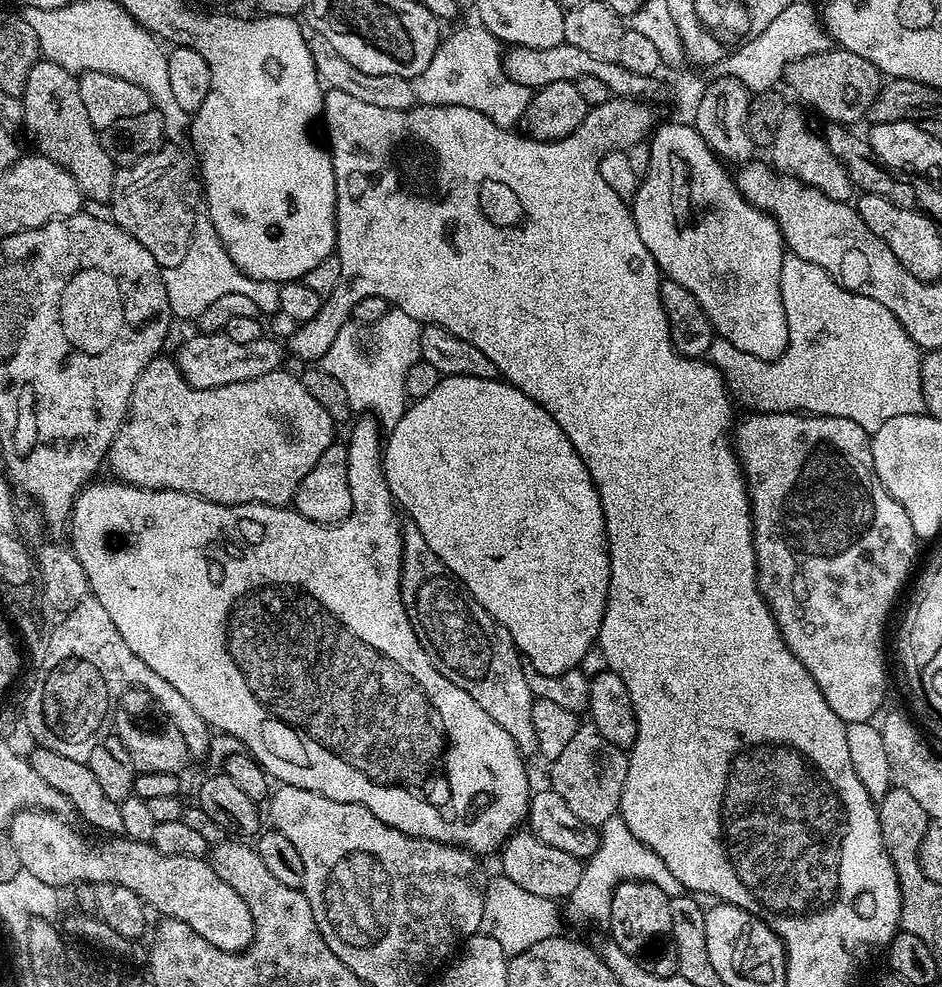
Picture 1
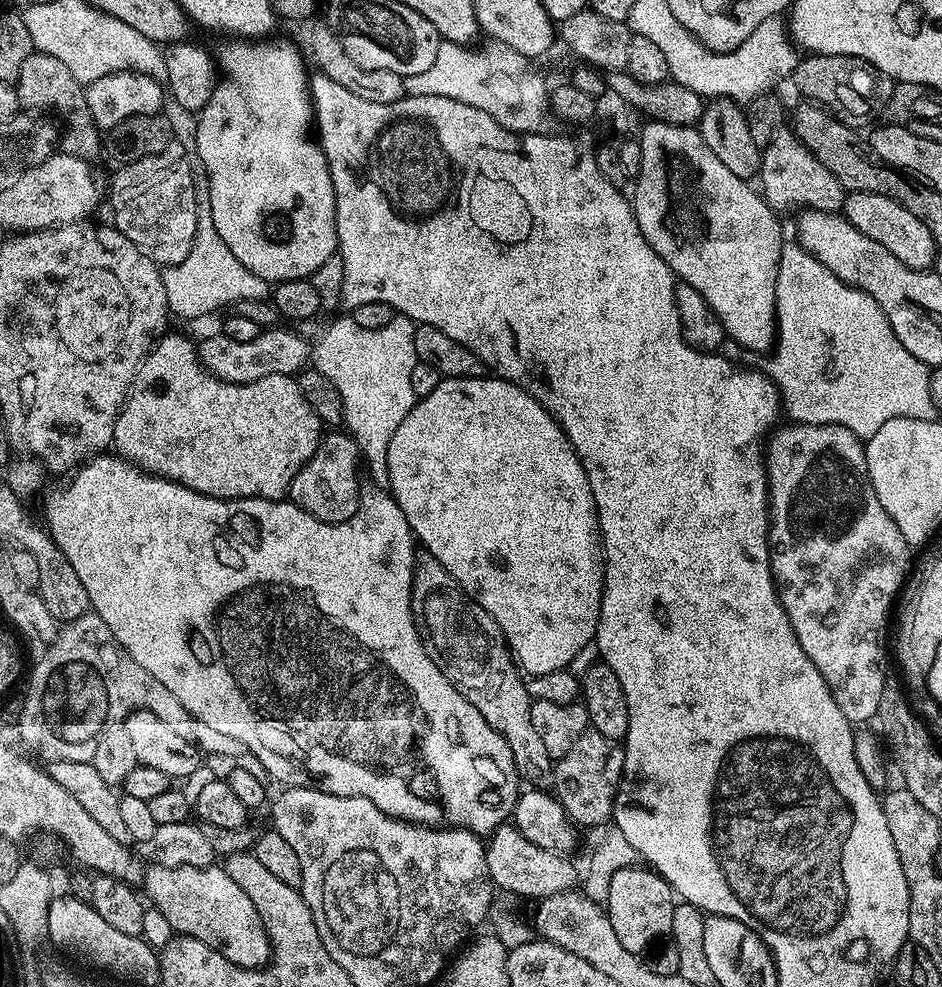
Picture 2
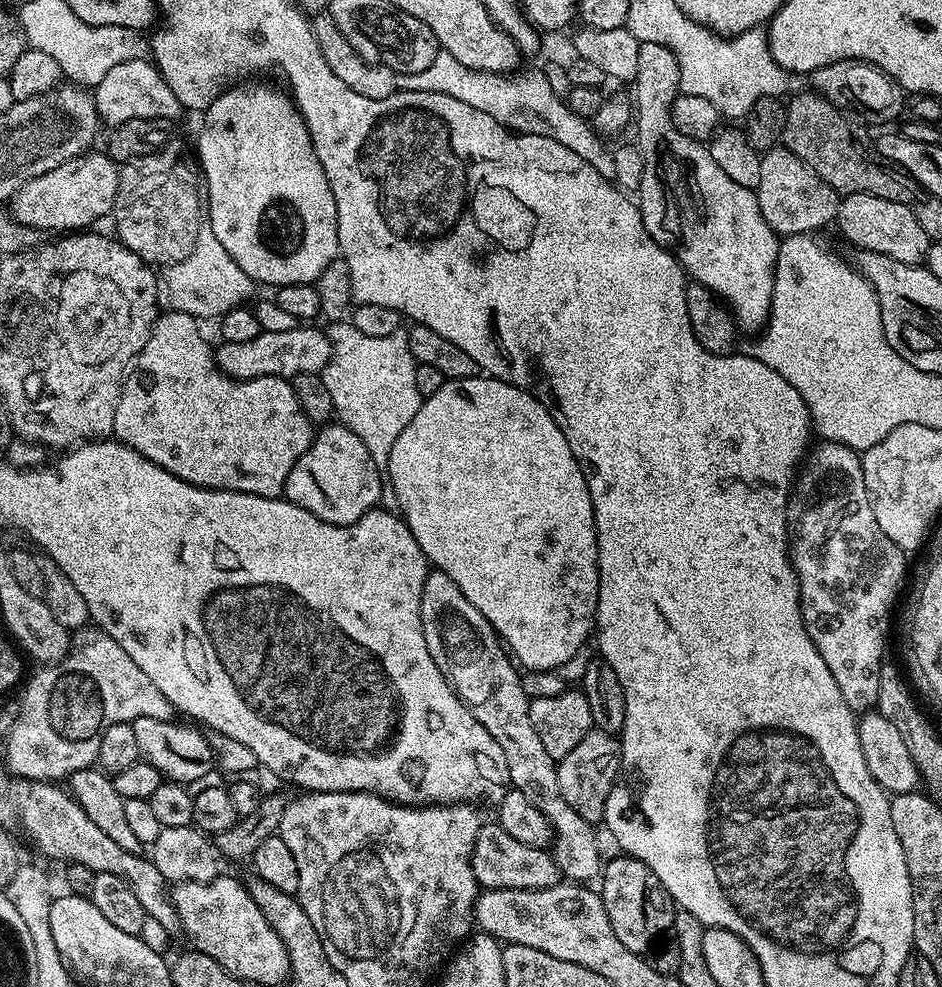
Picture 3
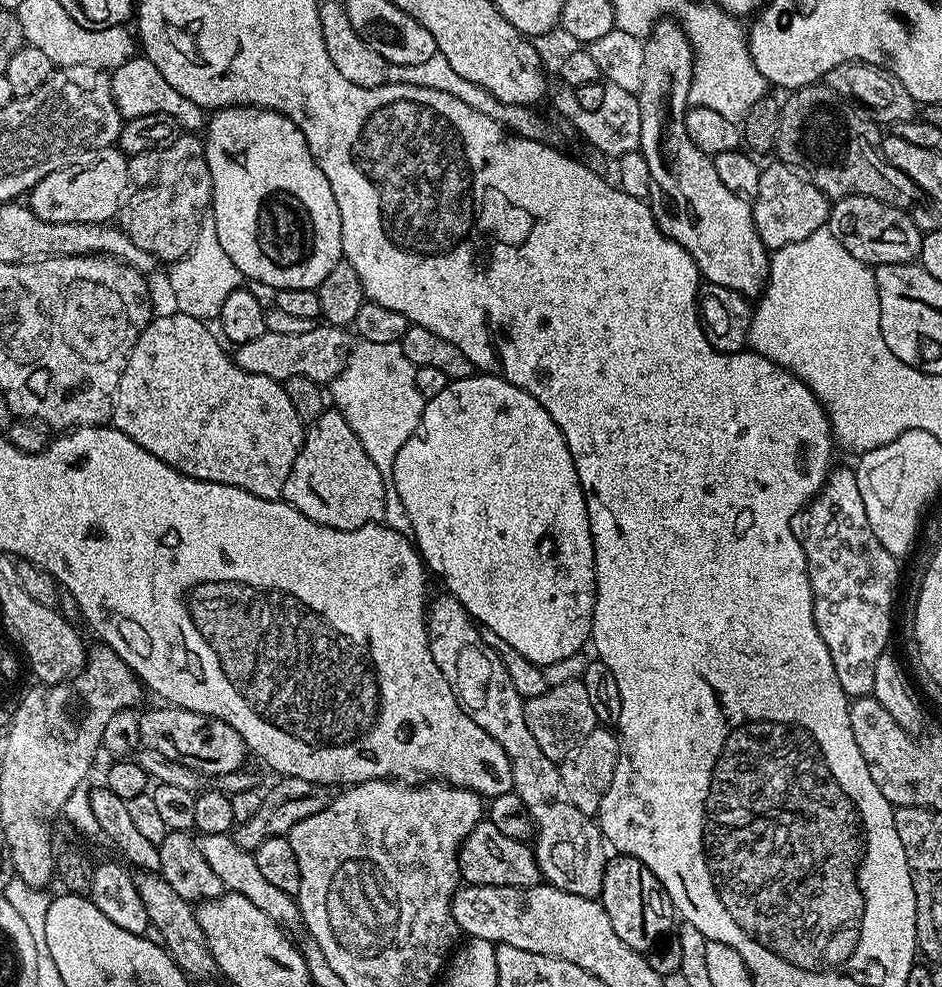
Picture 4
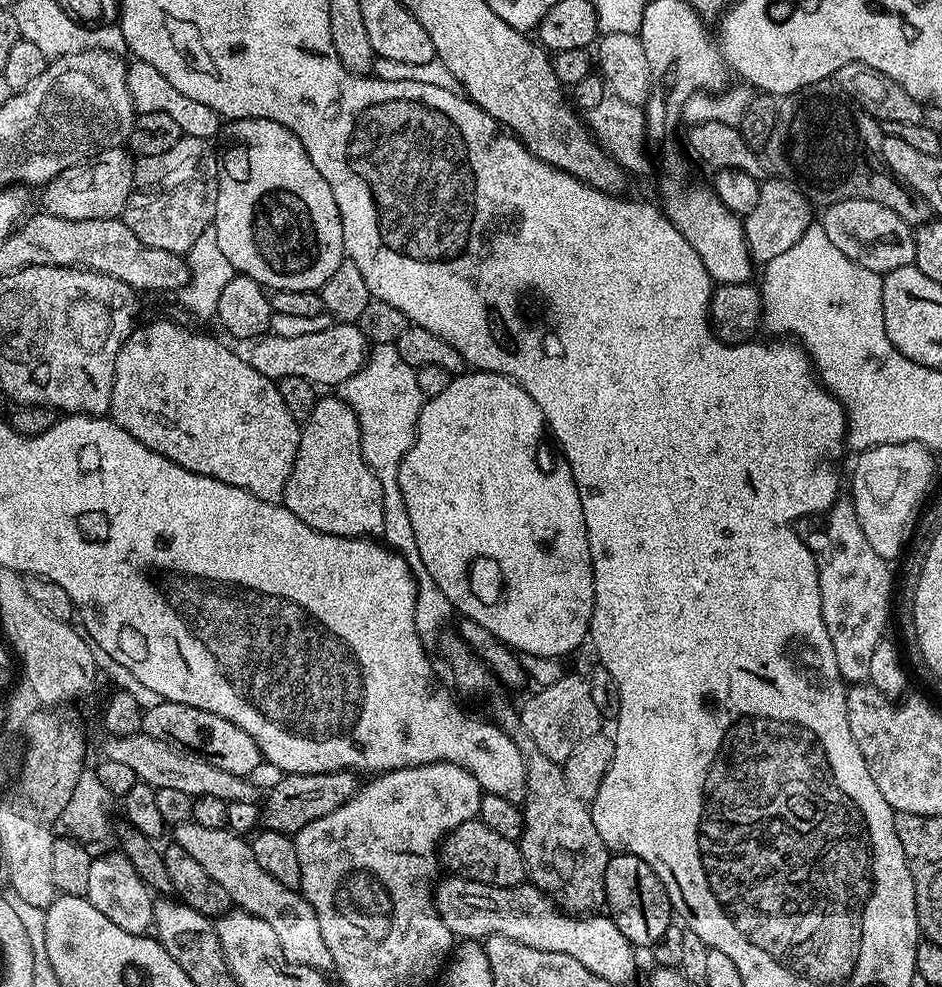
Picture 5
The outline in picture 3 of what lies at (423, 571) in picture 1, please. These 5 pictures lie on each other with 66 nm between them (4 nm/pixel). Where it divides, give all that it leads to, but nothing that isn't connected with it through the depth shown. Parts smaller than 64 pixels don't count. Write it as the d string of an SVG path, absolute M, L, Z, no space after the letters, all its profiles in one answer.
M429 571L420 599L420 617L430 658L434 658L438 670L442 670L474 718L486 726L490 738L502 746L502 754L506 754L509 785L522 790L522 794L526 794L526 798L530 798L530 802L546 814L554 837L550 851L561 877L568 882L595 881L602 872L597 829L588 824L582 814L574 814L570 802L562 798L562 790L558 790L557 761L546 754L534 730L534 722L530 722L530 697L522 690L521 673L500 637L490 622L486 622L486 618L470 606L466 594L458 590L454 578L444 572Z

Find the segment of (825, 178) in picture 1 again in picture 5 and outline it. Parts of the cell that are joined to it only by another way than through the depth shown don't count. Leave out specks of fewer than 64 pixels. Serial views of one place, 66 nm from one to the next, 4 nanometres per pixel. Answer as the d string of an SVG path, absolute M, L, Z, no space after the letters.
M788 178L772 179L776 180L765 179L761 183L758 206L754 206L754 210L743 217L748 255L760 266L769 264L778 258L778 254L790 250L790 246L794 246L794 242L798 242L798 238L802 238L814 222L813 205L799 187Z

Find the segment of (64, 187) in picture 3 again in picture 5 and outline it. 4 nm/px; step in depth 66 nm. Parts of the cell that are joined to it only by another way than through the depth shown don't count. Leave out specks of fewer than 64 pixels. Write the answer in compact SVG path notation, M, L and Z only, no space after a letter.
M123 147L111 148L85 163L62 170L62 174L43 185L42 208L58 218L114 220L123 213L135 182L136 166L133 157Z

